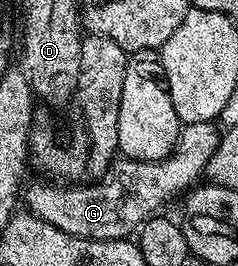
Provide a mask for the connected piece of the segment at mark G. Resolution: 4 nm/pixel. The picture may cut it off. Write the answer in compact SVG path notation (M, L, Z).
M212 121L182 124L173 149L161 161L142 163L136 159L119 157L107 168L99 180L78 185L64 185L59 181L28 182L21 195L22 202L27 202L24 204L26 210L31 214L41 217L43 221L49 221L49 225L57 225L57 229L61 229L66 235L82 239L125 239L134 236L148 219L156 213L162 212L159 210L170 199L196 186L204 178L209 165L209 157L213 157L213 153L217 149L220 134L220 128Z

